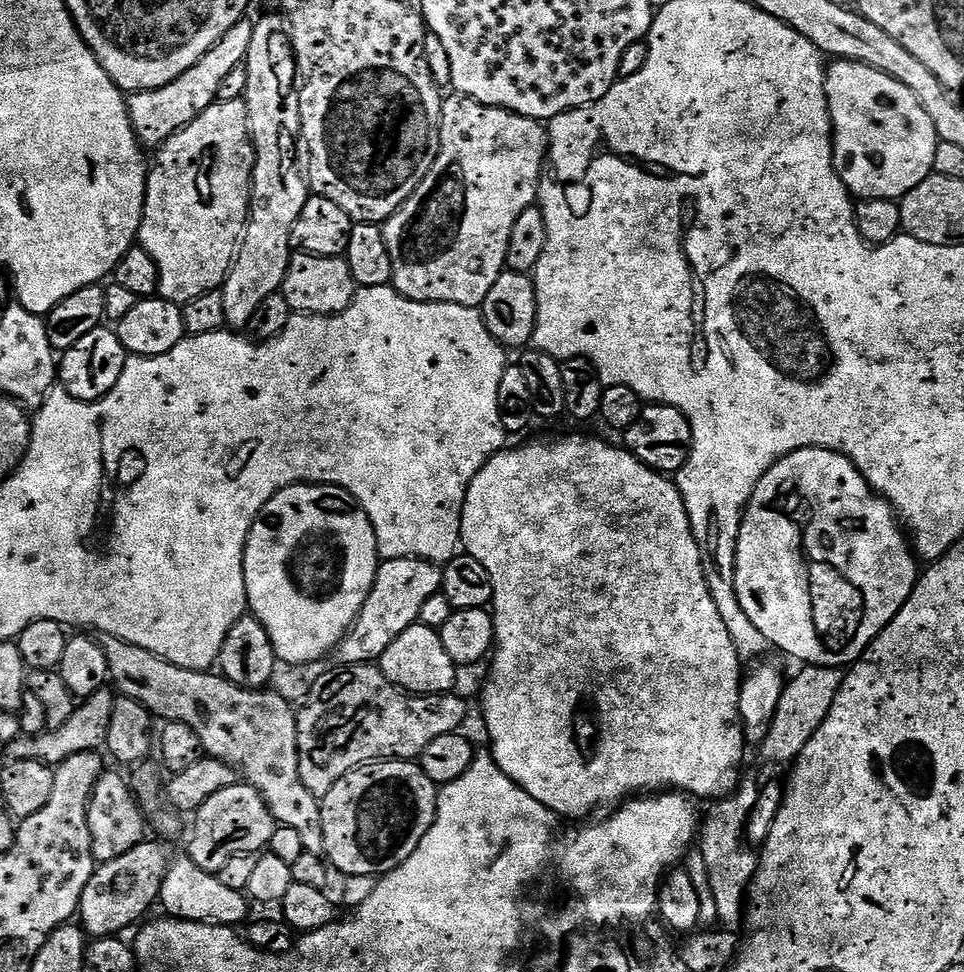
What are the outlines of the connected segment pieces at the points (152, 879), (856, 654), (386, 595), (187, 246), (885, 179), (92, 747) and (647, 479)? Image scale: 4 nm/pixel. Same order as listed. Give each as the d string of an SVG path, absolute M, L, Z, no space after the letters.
M151 838L134 846L134 850L126 850L126 854L118 858L103 861L80 899L78 920L85 933L92 938L116 936L131 924L139 925L149 915L147 912L151 910L152 903L155 905L159 901L160 887L169 863L167 850Z
M803 448L784 456L754 486L754 494L744 507L744 519L740 521L736 534L736 589L738 602L742 610L746 610L746 618L758 626L765 641L776 648L781 648L788 656L793 656L804 666L820 664L823 668L843 669L851 666L863 656L864 651L876 641L876 636L902 610L902 606L910 598L918 579L917 559L910 551L905 533L898 523L898 517L891 504L882 496L877 496L872 487L862 478L862 474L846 458L837 452L825 448Z
M419 558L406 560L384 560L376 570L374 586L353 622L348 633L340 640L338 649L339 663L367 664L379 661L380 655L406 630L420 619L420 611L435 592L440 591L441 569L437 565Z
M243 99L217 100L190 126L175 132L155 149L156 161L151 161L144 217L140 223L139 247L154 258L160 275L159 299L183 306L207 292L217 291L227 278L235 260L238 245L244 235L252 202L252 171L256 151L248 135L248 111Z
M833 59L827 65L825 74L825 94L828 99L828 113L832 119L832 157L838 178L853 197L862 200L900 201L918 182L933 175L934 150L938 150L940 137L930 122L930 114L922 110L918 98L902 86L890 74L874 70L862 62Z
M107 687L99 688L94 694L83 697L77 703L74 714L70 714L63 726L48 728L40 735L21 735L19 740L14 740L6 748L8 760L37 760L49 766L66 762L66 758L74 758L74 754L87 752L100 752L105 747L112 713L113 693Z
M560 436L560 437L558 437L558 438L557 438L557 440L544 440L544 441L540 441L540 440L536 440L536 441L534 441L534 442L533 442L533 444L524 444L524 445L522 445L522 446L521 446L521 448L511 448L511 446L508 446L508 447L505 447L505 448L504 448L504 449L503 449L503 450L501 450L501 451L499 451L499 452L497 452L497 453L496 453L496 455L494 455L494 456L491 456L491 457L490 457L490 459L489 459L489 460L488 460L488 461L487 461L487 462L486 462L486 463L484 463L484 465L483 465L483 466L482 466L482 470L478 470L478 474L477 474L477 475L476 475L476 476L475 476L475 477L474 477L474 479L472 479L472 481L471 481L471 482L470 482L470 486L469 486L469 487L468 487L468 493L467 493L467 494L466 494L466 498L465 498L465 499L464 499L464 513L462 513L462 515L461 515L461 516L460 516L460 538L461 538L461 541L462 541L462 548L463 548L463 551L464 551L464 552L465 552L465 553L467 553L467 555L469 555L469 556L472 556L472 557L473 557L473 558L474 558L474 559L476 559L476 560L477 560L477 561L478 561L478 562L482 562L482 566L486 566L486 574L490 574L490 586L491 586L491 587L492 587L492 603L491 603L491 605L490 605L490 611L491 611L491 613L492 613L492 625L493 625L493 626L494 626L494 630L495 630L495 631L496 631L496 638L495 638L495 641L494 641L494 648L495 648L495 651L493 651L493 652L492 652L492 653L491 653L491 656L490 656L490 661L491 661L491 660L492 660L492 669L490 669L490 670L489 670L489 672L488 672L488 681L486 681L486 682L485 682L485 684L484 684L484 697L482 697L482 698L481 698L481 700L480 700L480 704L481 704L481 706L482 706L482 707L484 707L484 724L485 724L485 726L486 726L486 727L488 727L488 740L489 740L489 742L490 742L490 743L492 743L492 748L490 748L490 754L491 754L491 755L492 755L492 757L494 757L494 759L496 759L496 765L498 765L498 767L500 767L500 768L501 768L501 770L503 770L503 771L504 771L504 772L505 772L505 773L506 773L506 775L507 775L507 776L508 776L508 777L510 777L510 778L511 778L511 780L513 780L513 782L515 782L515 783L516 783L516 785L518 785L518 786L519 786L519 787L520 787L520 788L521 788L521 789L522 789L522 790L526 790L526 794L530 794L530 798L534 798L534 799L535 799L535 800L537 800L537 801L538 801L538 802L542 802L542 806L546 806L546 807L547 807L547 808L549 808L549 809L550 809L550 810L551 810L551 811L552 811L552 812L554 812L554 813L556 813L556 815L557 815L557 817L560 817L560 818L564 818L564 816L584 816L584 817L580 817L580 818L588 818L588 817L591 817L591 816L588 816L588 815L590 815L590 814L591 814L591 812L596 812L596 811L598 811L598 810L599 810L599 808L604 808L604 807L605 807L605 808L604 808L604 809L607 809L607 808L608 808L608 807L609 807L609 806L616 806L616 805L619 805L619 804L620 804L620 803L621 803L621 802L623 802L623 801L625 801L625 800L627 800L627 799L629 799L629 798L632 798L632 797L635 797L635 796L636 796L636 795L637 795L637 794L656 794L656 793L659 793L659 792L660 792L660 791L661 791L661 790L673 790L673 791L679 791L679 792L685 792L685 793L686 793L686 794L687 794L687 795L690 795L690 796L691 796L691 797L694 797L694 798L697 798L697 797L696 797L696 796L698 796L698 797L700 797L700 798L724 798L724 797L726 797L726 796L727 796L727 795L728 795L728 794L730 794L730 793L732 793L732 792L733 792L733 791L734 791L734 790L735 790L735 788L736 788L736 786L737 786L737 784L738 784L738 780L737 780L737 779L738 779L738 778L739 778L739 776L740 776L740 766L741 766L741 764L742 764L742 760L743 760L743 758L744 758L744 751L746 751L746 745L745 745L745 742L744 742L744 731L742 731L742 730L741 730L741 722L740 722L740 711L739 711L739 710L738 710L738 698L739 698L739 697L740 697L740 694L741 694L741 682L742 682L742 680L743 680L743 673L744 673L744 668L743 668L743 665L742 665L742 661L741 661L741 659L740 659L740 655L739 655L739 654L738 654L738 650L734 650L734 641L733 641L733 640L732 640L732 639L730 639L730 633L728 633L728 631L726 631L726 625L724 625L724 623L723 623L723 622L722 622L722 614L718 614L718 606L714 606L714 598L710 598L710 586L709 586L709 585L708 585L708 583L707 583L707 582L706 582L706 574L705 574L705 573L704 573L704 563L703 563L703 562L702 562L702 558L701 558L701 557L700 557L700 547L699 547L699 546L698 546L698 542L697 542L697 541L696 541L696 529L695 529L695 527L694 527L694 522L693 522L693 521L692 521L692 519L691 519L691 518L689 518L689 517L688 517L688 511L687 511L687 510L686 510L686 506L685 506L685 505L684 505L684 496L683 496L683 494L682 494L682 493L680 493L680 488L679 488L679 487L678 487L678 485L676 485L676 482L675 482L675 479L672 479L672 478L669 478L669 477L668 477L668 476L667 476L667 475L664 475L664 474L661 474L661 473L658 473L658 472L656 472L656 471L654 471L654 470L653 470L653 468L648 468L648 467L647 467L647 466L645 466L645 464L644 464L644 463L643 463L643 462L641 462L641 461L640 461L640 459L638 459L638 458L637 458L637 457L636 457L636 456L635 456L635 454L634 454L634 453L632 453L632 452L630 452L630 451L628 451L628 449L627 449L627 447L624 447L624 446L619 446L619 447L620 447L620 448L615 448L615 446L614 446L614 445L612 445L612 444L607 444L607 442L606 442L606 441L604 441L604 440L587 440L587 438L586 438L586 437L584 437L584 436Z

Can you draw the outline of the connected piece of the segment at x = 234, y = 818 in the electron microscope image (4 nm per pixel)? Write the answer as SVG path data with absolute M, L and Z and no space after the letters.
M237 782L228 788L218 790L218 794L211 796L205 804L194 814L196 825L192 828L192 841L188 844L186 856L194 861L202 870L218 874L222 866L232 856L245 854L260 854L271 845L272 835L278 826L276 819L270 814L266 802L258 794L258 790L247 782Z

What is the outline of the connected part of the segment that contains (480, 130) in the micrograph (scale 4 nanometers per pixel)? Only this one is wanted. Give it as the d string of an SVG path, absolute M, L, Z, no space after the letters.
M469 96L449 97L442 106L440 149L430 174L382 227L392 263L391 287L401 296L423 304L480 308L494 282L506 271L506 246L510 246L514 222L518 222L522 210L537 203L540 171L546 168L546 128L539 120L479 104Z

